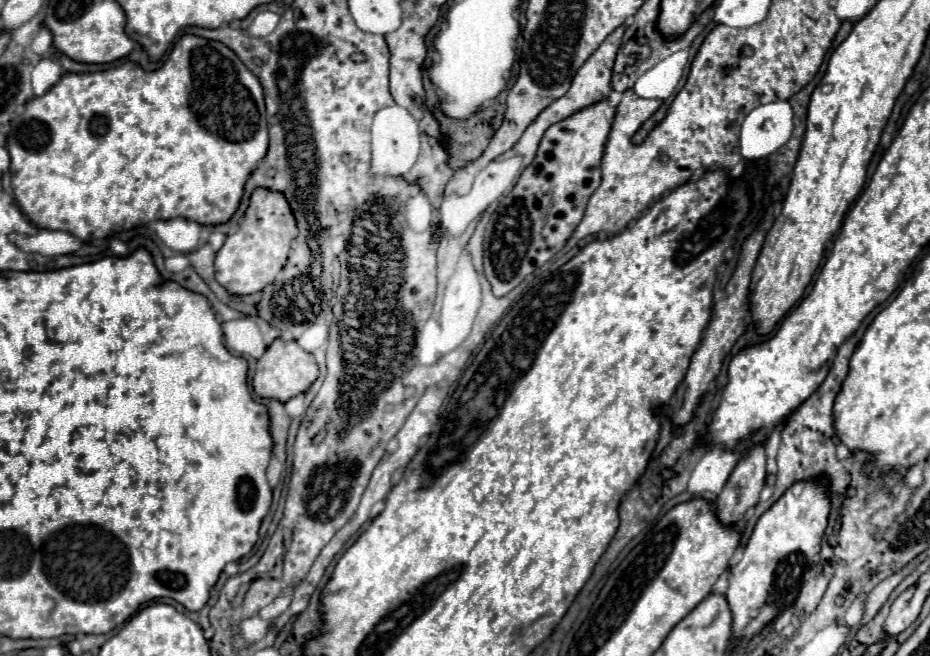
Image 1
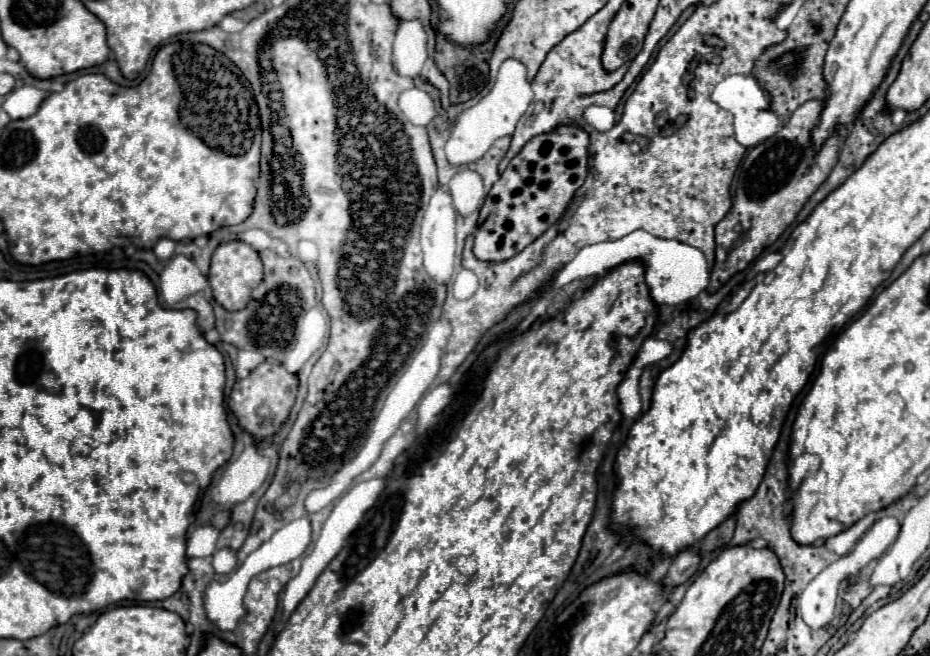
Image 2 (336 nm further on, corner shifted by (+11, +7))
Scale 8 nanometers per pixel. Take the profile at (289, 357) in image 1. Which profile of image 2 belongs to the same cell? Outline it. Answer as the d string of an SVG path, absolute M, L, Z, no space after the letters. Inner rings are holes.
M265 360L247 378L235 382L231 396L229 396L229 406L235 412L239 424L249 434L253 434L257 442L273 440L273 436L277 436L279 428L287 420L291 406L295 404L297 390L299 390L297 374L287 372L285 366L275 360Z

